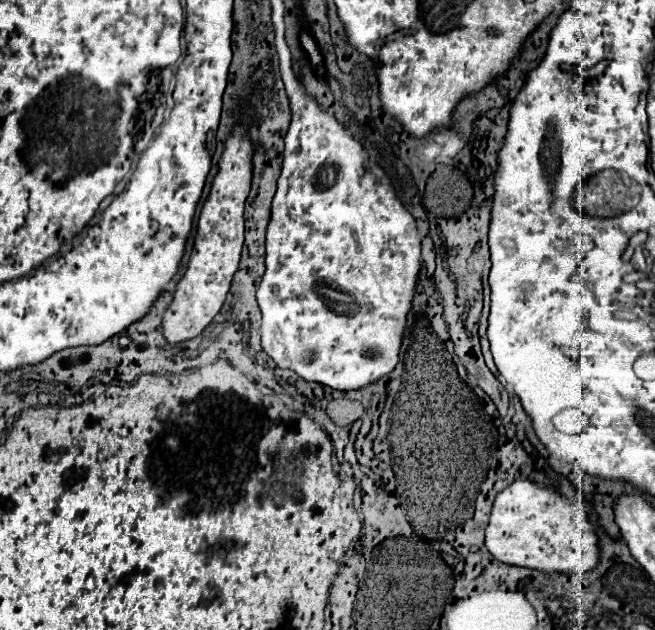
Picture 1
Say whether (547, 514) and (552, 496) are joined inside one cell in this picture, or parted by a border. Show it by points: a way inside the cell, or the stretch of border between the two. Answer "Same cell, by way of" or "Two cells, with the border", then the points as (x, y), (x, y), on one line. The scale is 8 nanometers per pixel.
Same cell, by way of (552, 505)

